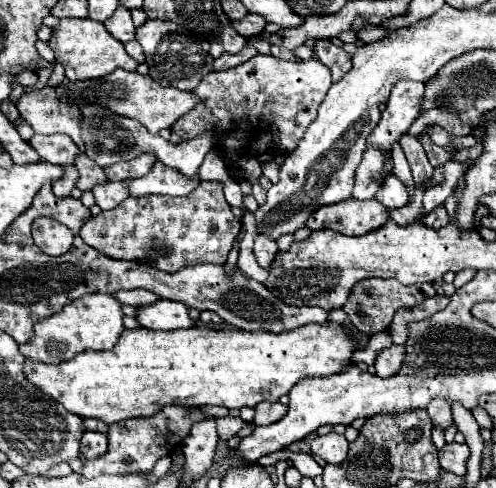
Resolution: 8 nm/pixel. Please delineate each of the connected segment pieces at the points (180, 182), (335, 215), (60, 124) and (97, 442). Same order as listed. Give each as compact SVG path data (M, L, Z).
M157 161L149 175L139 177L139 179L129 179L125 183L127 183L131 195L157 193L157 195L179 197L179 195L189 195L201 183L201 179L199 179L199 175L197 175L197 179L189 179L187 175L173 171L173 167L165 167L165 163Z
M347 199L337 205L319 207L309 223L305 223L311 231L315 229L333 229L343 235L365 235L373 229L379 229L389 221L387 209L375 201L361 201L361 199Z
M43 87L23 93L15 101L15 107L19 109L19 115L35 129L35 133L41 135L65 133L77 143L81 151L85 149L85 145L81 143L79 109L75 105L61 103L57 95L53 95L53 87Z
M85 431L83 439L81 439L81 453L85 455L85 459L93 459L99 457L107 451L107 435L97 433L97 431Z

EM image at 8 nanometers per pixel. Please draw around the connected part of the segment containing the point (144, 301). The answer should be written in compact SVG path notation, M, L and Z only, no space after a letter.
M133 289L133 291L115 291L113 293L115 299L123 299L121 303L127 303L127 305L149 305L149 303L155 303L159 297L147 289Z

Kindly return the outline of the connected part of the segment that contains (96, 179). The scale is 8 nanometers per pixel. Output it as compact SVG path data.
M79 155L77 159L75 159L75 167L77 167L77 171L79 171L79 179L77 179L77 187L81 189L81 191L89 191L91 187L95 187L97 183L105 183L105 173L103 173L103 169L99 167L99 165L95 165L89 157L85 157L85 155Z

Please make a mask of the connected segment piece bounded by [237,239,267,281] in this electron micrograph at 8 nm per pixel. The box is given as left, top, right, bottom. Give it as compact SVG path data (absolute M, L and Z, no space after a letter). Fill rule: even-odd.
M243 239L243 241L241 241L237 269L239 269L241 273L245 273L245 277L249 277L249 279L265 281L265 279L267 279L267 271L257 265L257 259L255 259L255 255L253 255L253 247L253 239Z

